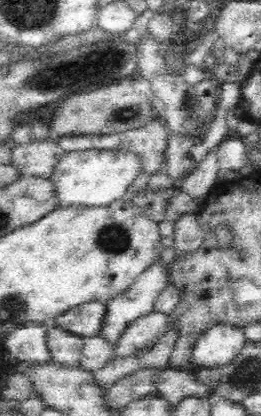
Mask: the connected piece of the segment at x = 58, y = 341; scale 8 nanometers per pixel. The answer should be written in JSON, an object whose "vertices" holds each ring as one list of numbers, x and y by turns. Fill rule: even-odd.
{"vertices":[[47,330,44,340,49,349,49,358,55,365,65,369,78,366,83,346,80,337,61,330]]}

